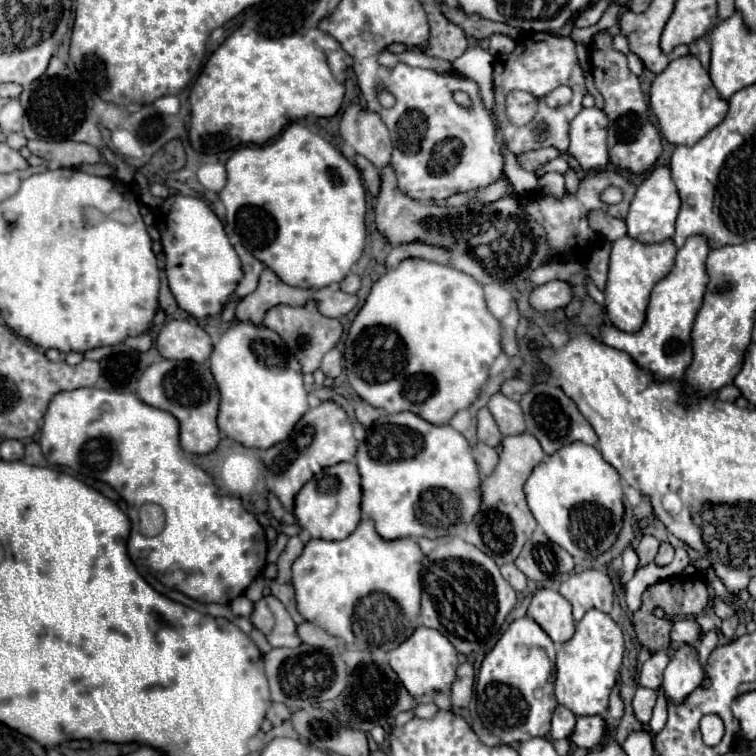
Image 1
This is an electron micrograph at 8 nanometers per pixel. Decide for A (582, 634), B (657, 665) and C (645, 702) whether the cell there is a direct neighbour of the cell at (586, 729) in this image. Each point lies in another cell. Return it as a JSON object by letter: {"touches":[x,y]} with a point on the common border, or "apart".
{"A":{"touches":[589,715]},"B":"apart","C":"apart"}

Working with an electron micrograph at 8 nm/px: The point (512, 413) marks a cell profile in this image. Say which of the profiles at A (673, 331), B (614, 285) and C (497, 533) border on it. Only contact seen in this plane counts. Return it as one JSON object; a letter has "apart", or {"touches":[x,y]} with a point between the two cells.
{"A":"apart","B":"apart","C":{"touches":[514,434]}}

